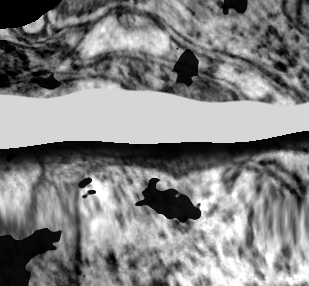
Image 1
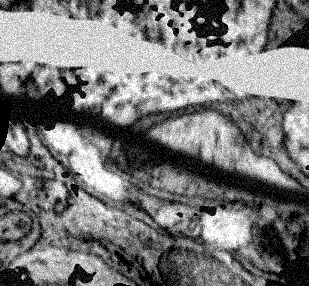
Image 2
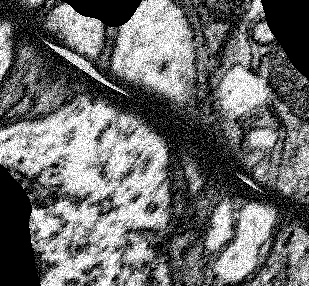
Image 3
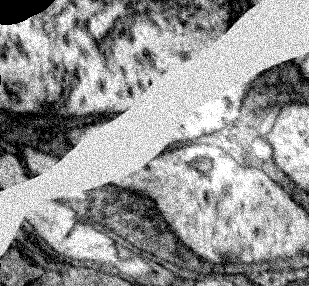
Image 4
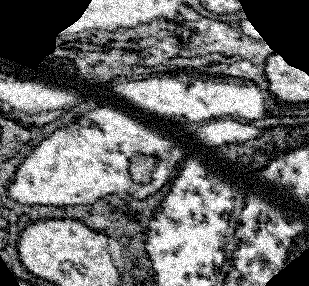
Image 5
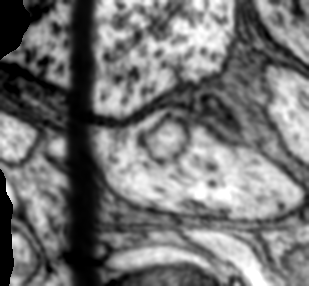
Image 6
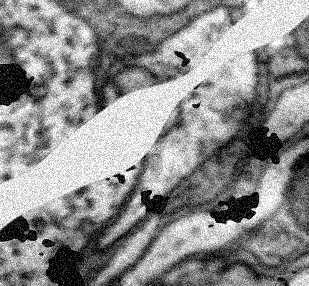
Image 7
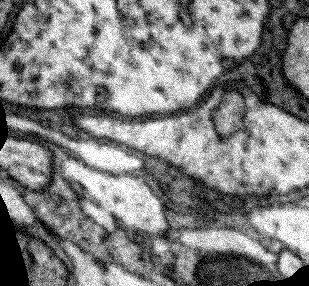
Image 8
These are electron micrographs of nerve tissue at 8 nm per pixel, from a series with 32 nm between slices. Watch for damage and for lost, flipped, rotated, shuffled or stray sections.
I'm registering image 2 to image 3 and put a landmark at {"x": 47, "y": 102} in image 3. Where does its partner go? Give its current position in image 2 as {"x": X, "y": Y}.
{"x": 283, "y": 16}

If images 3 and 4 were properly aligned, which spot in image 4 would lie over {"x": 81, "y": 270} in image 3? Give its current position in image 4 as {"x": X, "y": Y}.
{"x": 57, "y": 18}

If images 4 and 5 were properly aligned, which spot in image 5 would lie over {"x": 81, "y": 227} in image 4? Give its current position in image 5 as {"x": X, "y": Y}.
{"x": 176, "y": 107}

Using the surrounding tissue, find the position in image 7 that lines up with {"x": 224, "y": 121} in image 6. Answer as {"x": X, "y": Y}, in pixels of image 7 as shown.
{"x": 140, "y": 43}

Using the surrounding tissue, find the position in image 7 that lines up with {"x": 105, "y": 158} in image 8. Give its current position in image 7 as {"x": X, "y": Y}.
{"x": 136, "y": 244}

